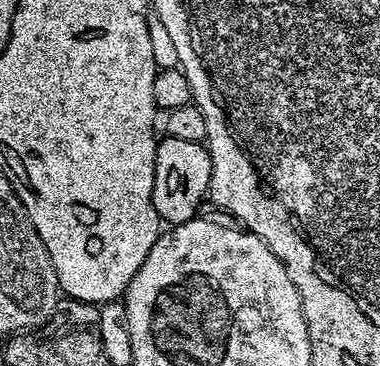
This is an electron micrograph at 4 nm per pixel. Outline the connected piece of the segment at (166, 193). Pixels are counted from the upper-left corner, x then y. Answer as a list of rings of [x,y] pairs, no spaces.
[[[165,136],[157,142],[153,201],[157,215],[166,225],[182,224],[198,215],[201,199],[206,199],[211,182],[211,158],[204,143],[183,142],[183,138]]]

